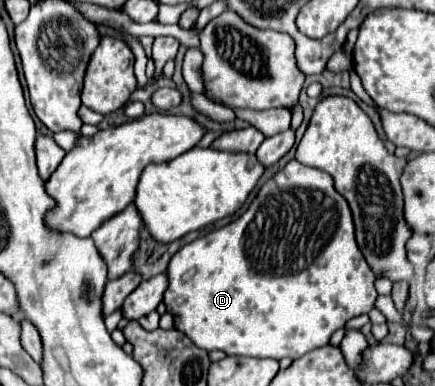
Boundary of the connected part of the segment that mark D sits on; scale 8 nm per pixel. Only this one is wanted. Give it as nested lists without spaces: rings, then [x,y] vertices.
[[[292,159],[286,163],[284,169],[280,169],[270,181],[266,181],[260,191],[258,197],[252,201],[252,205],[246,209],[246,213],[242,217],[238,217],[236,221],[194,239],[192,243],[184,245],[168,263],[166,269],[168,275],[168,289],[164,291],[164,305],[166,311],[170,315],[174,315],[174,327],[184,333],[190,341],[194,341],[196,347],[212,351],[212,349],[220,349],[226,355],[242,355],[242,357],[272,357],[272,359],[282,359],[282,357],[290,357],[290,359],[298,359],[304,353],[324,347],[330,341],[330,335],[336,329],[342,329],[344,323],[352,317],[358,317],[362,313],[368,313],[374,309],[376,303],[376,289],[374,289],[374,281],[376,275],[370,269],[368,261],[364,259],[362,251],[356,245],[354,239],[354,223],[352,223],[352,213],[348,211],[348,203],[346,199],[334,189],[334,181],[328,173],[302,165],[300,161]]]

